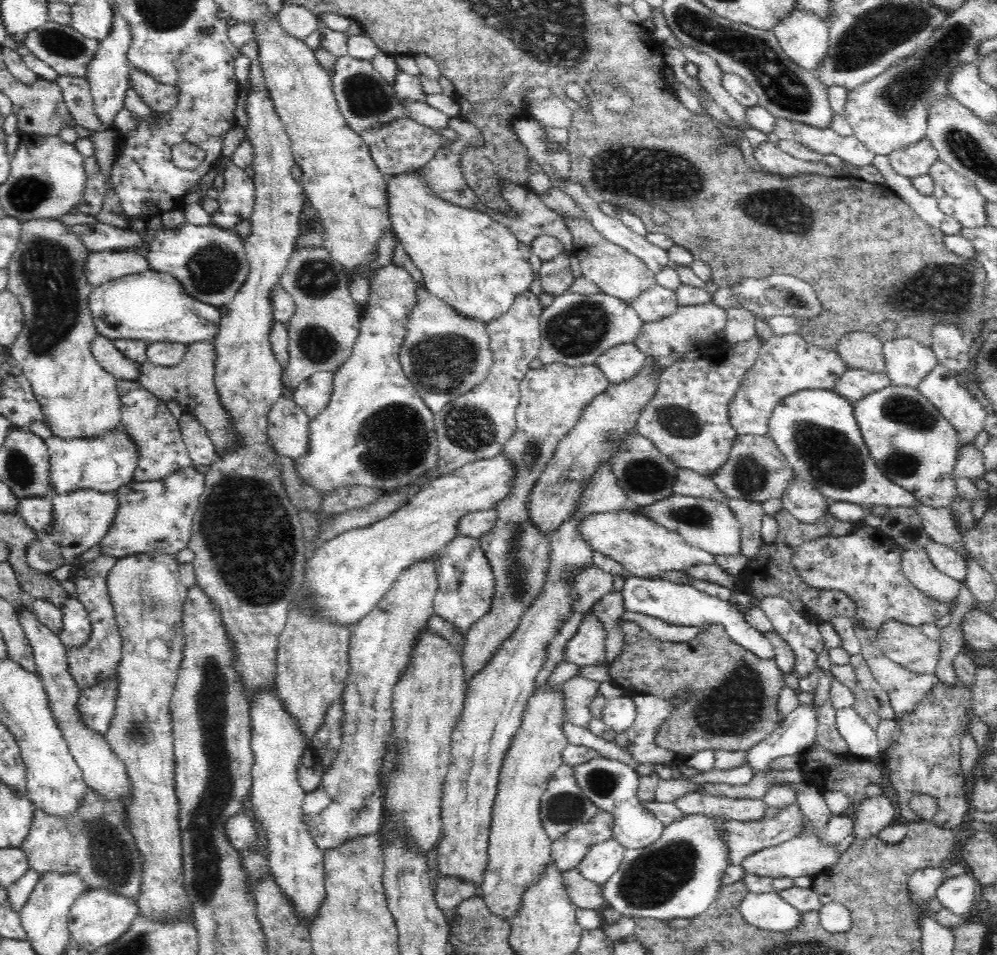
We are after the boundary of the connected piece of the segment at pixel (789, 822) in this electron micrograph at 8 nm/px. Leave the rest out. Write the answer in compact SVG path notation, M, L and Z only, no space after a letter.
M796 801L778 810L778 814L772 816L772 818L766 817L748 821L718 821L716 822L716 829L719 830L720 840L723 840L727 848L728 864L738 866L749 854L754 854L771 846L778 846L783 842L792 840L792 838L799 837L800 834L803 834L804 828L806 828L809 821L804 810Z

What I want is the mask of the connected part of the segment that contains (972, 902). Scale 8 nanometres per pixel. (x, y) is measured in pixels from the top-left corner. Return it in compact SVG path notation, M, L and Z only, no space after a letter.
M966 873L945 878L936 896L940 904L954 916L968 916L977 911L976 882Z

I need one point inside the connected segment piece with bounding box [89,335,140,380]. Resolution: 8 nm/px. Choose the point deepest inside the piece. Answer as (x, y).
(102, 349)

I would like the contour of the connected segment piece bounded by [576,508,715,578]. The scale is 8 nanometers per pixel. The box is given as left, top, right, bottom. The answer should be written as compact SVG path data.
M622 508L614 512L600 511L589 514L579 520L579 523L576 525L576 531L593 553L602 553L605 557L616 560L624 567L624 570L630 571L630 573L639 577L652 578L660 574L660 572L667 570L682 571L687 566L700 563L715 563L715 556L712 553L695 546L690 546L677 533L667 530L664 526L656 524L656 522L641 514L636 514L632 509Z

